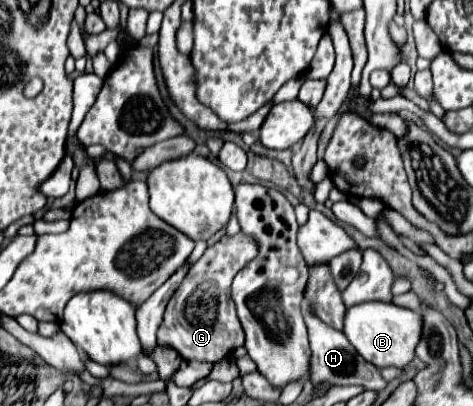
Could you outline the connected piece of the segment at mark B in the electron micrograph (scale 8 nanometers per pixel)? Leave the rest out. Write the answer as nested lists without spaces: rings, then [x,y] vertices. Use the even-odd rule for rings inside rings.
[[[365,302],[347,308],[341,332],[353,344],[353,348],[357,348],[357,352],[373,366],[405,368],[413,360],[415,346],[421,338],[421,316],[419,312],[395,306],[391,302]]]

